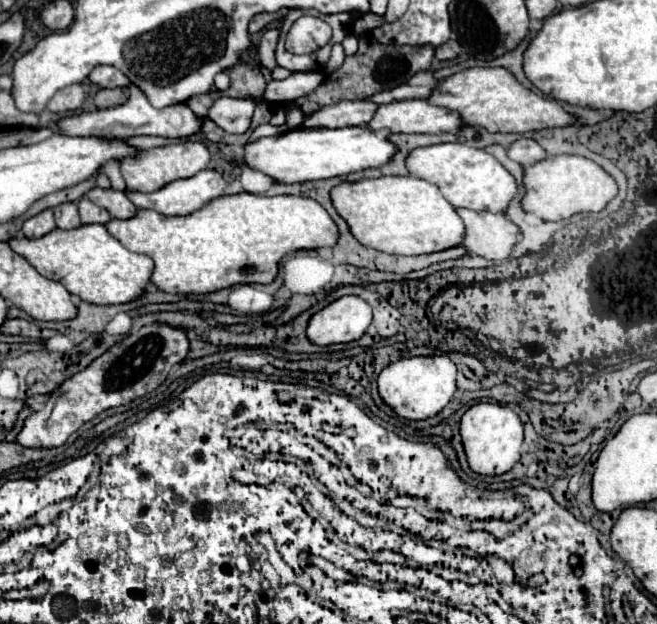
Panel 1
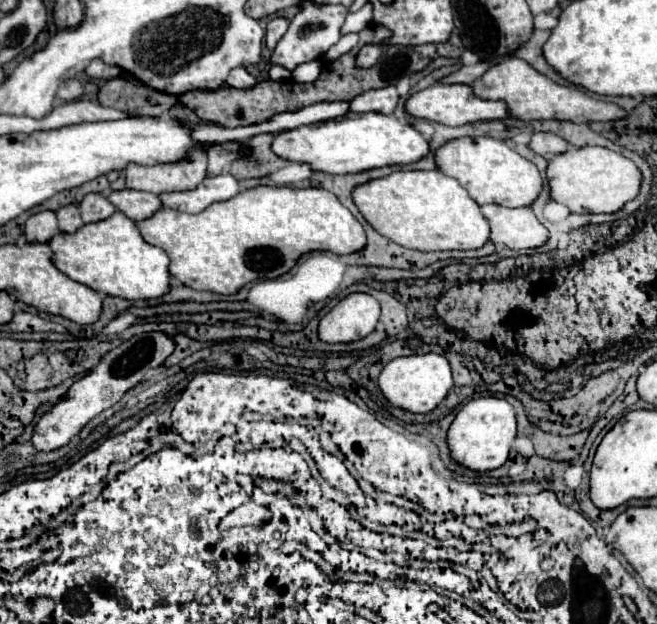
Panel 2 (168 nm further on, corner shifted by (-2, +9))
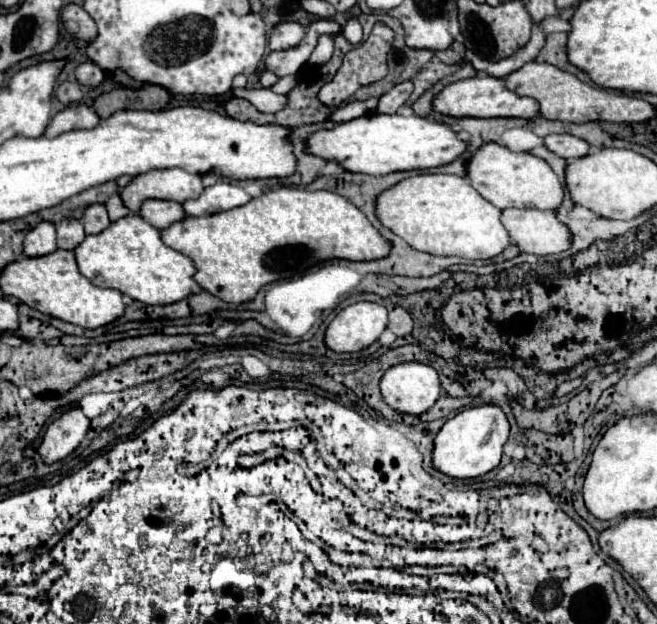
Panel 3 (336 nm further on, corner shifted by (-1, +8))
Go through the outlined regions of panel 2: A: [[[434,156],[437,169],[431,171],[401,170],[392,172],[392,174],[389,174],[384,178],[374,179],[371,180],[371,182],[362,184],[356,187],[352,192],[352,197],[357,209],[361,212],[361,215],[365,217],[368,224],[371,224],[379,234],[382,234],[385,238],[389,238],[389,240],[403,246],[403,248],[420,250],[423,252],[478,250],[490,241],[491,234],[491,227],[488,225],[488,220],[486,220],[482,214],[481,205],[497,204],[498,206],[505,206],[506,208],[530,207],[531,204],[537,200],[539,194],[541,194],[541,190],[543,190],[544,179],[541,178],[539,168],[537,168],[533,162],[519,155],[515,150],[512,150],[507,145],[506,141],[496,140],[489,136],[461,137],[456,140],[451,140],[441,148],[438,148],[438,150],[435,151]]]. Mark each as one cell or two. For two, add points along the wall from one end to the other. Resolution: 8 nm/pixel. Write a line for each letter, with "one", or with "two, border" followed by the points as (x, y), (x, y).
A: two, border (437, 169), (454, 177), (480, 205)

